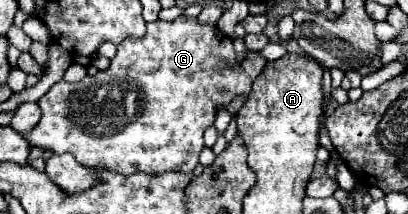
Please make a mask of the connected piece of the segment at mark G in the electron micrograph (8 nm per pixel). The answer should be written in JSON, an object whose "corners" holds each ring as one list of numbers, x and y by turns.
{"corners":[[179,16,177,20,173,22,163,22,163,20,157,20,157,22,149,22,147,24,147,34,145,36,127,36,119,46,117,46,117,54,113,56,111,60,111,66,103,72,97,72,95,76,85,76,81,82,75,82,75,84,69,84,65,80,57,82,41,100,39,100,39,106,43,110,43,116,39,120,39,124,31,130,31,134,25,134,27,140,31,140,33,146,39,146,43,150,53,150,55,154,73,154,75,160,83,166,95,166,95,164,103,164,105,168,111,168,111,170,117,170,119,174,133,174,133,172,167,172,167,170,173,170,173,172,187,172,187,174,193,174,193,168,199,164,199,154,201,150,205,148,203,144,203,132,205,128,213,126,215,122,215,114,219,108,227,108,233,98,237,96,247,96,251,92,251,86,255,82,255,78,263,72,267,60,261,52,251,52,251,50,245,50,243,54,237,54,235,48,233,48,233,42,227,34,223,34,219,28,211,28,211,26,203,26,199,24,197,18,191,18,191,16]]}

